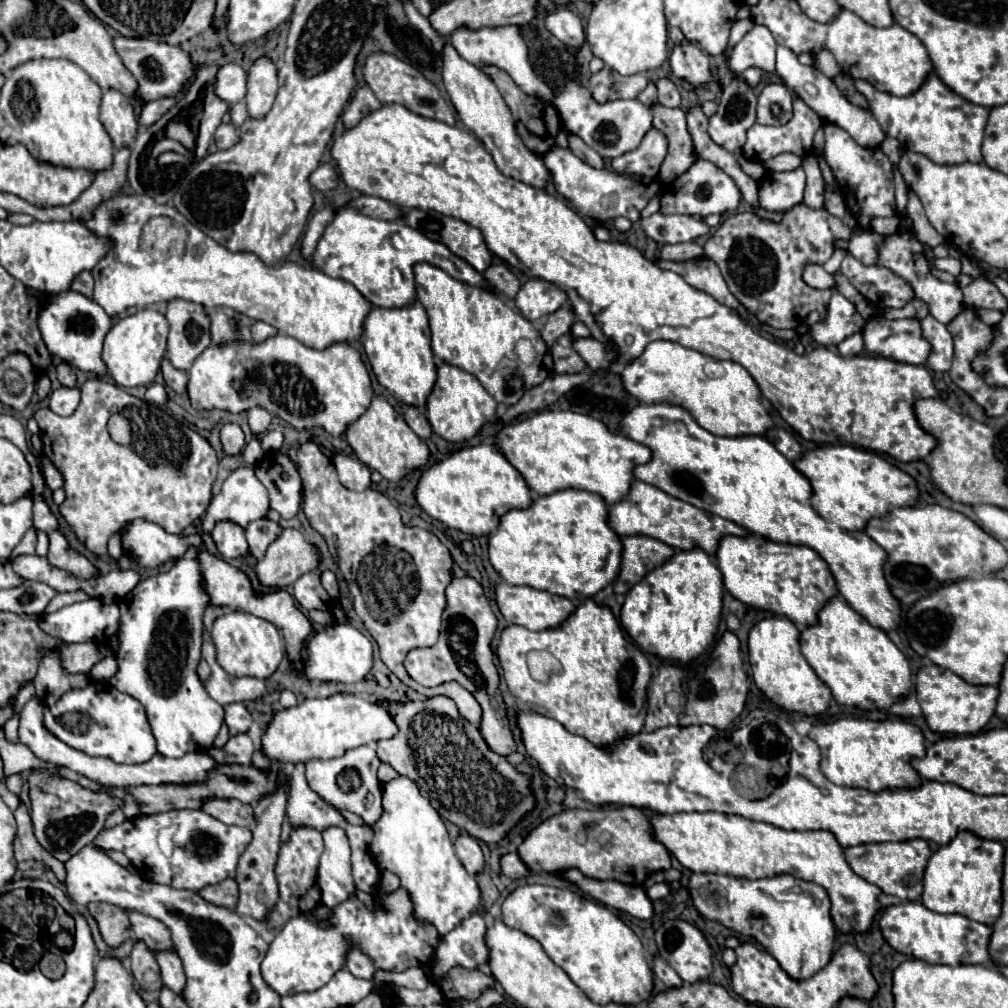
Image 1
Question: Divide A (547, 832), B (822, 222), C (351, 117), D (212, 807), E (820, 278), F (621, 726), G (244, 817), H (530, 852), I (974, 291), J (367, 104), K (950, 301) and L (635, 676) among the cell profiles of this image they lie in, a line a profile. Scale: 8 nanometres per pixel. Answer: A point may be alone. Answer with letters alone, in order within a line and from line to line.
A H
B
C J
D G
E
F L
I
K

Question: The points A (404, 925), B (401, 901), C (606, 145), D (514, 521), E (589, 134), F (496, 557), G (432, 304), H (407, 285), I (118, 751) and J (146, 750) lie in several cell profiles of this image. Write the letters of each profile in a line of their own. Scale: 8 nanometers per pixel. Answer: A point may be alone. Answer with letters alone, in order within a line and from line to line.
A B
C E
D F
G
H
I J

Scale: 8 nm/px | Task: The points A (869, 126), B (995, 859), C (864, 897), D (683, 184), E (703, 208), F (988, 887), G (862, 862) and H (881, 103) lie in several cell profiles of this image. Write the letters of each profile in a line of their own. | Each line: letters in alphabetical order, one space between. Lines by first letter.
A
B F
C
D E
G
H

